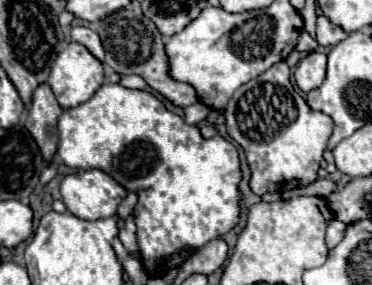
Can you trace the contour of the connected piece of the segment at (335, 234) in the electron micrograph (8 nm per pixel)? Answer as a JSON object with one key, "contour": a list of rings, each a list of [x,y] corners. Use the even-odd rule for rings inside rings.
{"contour":[[[337,218],[329,222],[329,228],[327,228],[327,248],[329,248],[329,250],[335,248],[335,246],[343,240],[345,230],[347,230],[347,224],[345,224],[345,222],[341,222],[341,220],[337,220]]]}

